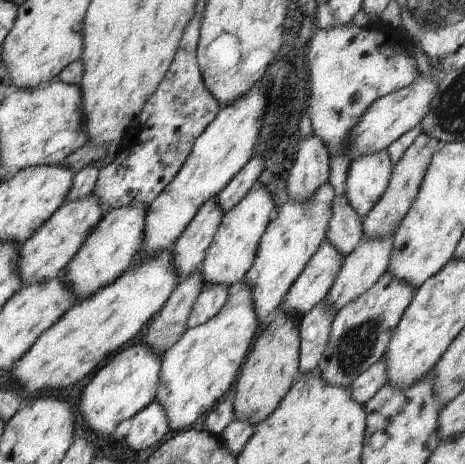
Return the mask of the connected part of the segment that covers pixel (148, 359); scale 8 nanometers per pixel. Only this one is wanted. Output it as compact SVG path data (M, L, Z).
M136 345L112 356L110 362L100 368L88 385L82 390L78 410L83 415L86 432L94 432L100 438L108 438L122 420L128 420L137 415L143 408L155 401L156 389L159 381L159 368L161 367L161 357L157 357L152 349Z

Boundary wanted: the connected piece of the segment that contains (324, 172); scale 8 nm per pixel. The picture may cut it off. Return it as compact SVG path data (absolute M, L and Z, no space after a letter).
M312 135L310 138L301 139L299 142L300 150L298 150L298 154L296 154L296 160L293 163L293 167L291 168L287 180L287 192L290 201L303 203L306 202L307 199L312 198L314 193L323 185L329 182L329 174L330 174L330 152L328 150L328 146L323 142L320 137L316 135Z

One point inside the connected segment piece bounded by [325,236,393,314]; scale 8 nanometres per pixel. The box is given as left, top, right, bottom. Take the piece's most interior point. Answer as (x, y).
(362, 268)

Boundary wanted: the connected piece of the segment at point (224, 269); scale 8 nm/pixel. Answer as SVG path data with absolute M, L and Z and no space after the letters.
M264 186L259 189L252 188L236 206L224 213L219 229L214 234L212 244L208 247L200 266L204 286L230 286L243 280L256 258L259 240L273 215L274 201Z

